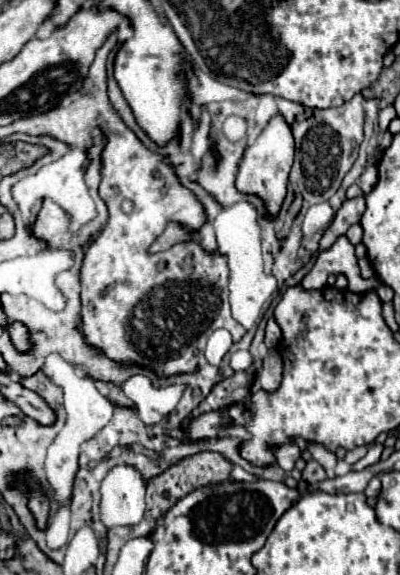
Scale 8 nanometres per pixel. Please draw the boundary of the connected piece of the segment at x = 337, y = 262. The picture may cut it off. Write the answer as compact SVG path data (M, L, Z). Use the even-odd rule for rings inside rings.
M341 236L327 252L317 254L317 262L311 272L303 278L303 290L323 290L327 286L329 274L343 274L349 280L349 290L355 294L363 294L365 290L379 284L377 278L363 280L359 274L359 264L355 256L355 248L349 244L345 236Z

